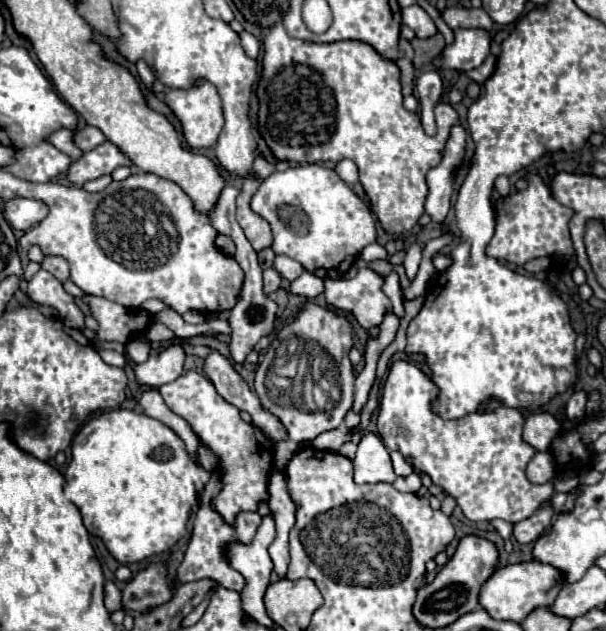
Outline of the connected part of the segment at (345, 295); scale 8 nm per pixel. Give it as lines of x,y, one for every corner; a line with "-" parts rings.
362,268
358,270
358,274
354,278
348,278
348,280
332,280
332,278
326,278
324,280
324,294
326,294
326,302
338,310
344,310
344,312
350,312
364,328
372,328
372,326
378,326
384,318
384,312
390,310
390,300
388,296
382,292
382,282
384,278
380,274
376,274
374,270
370,268

